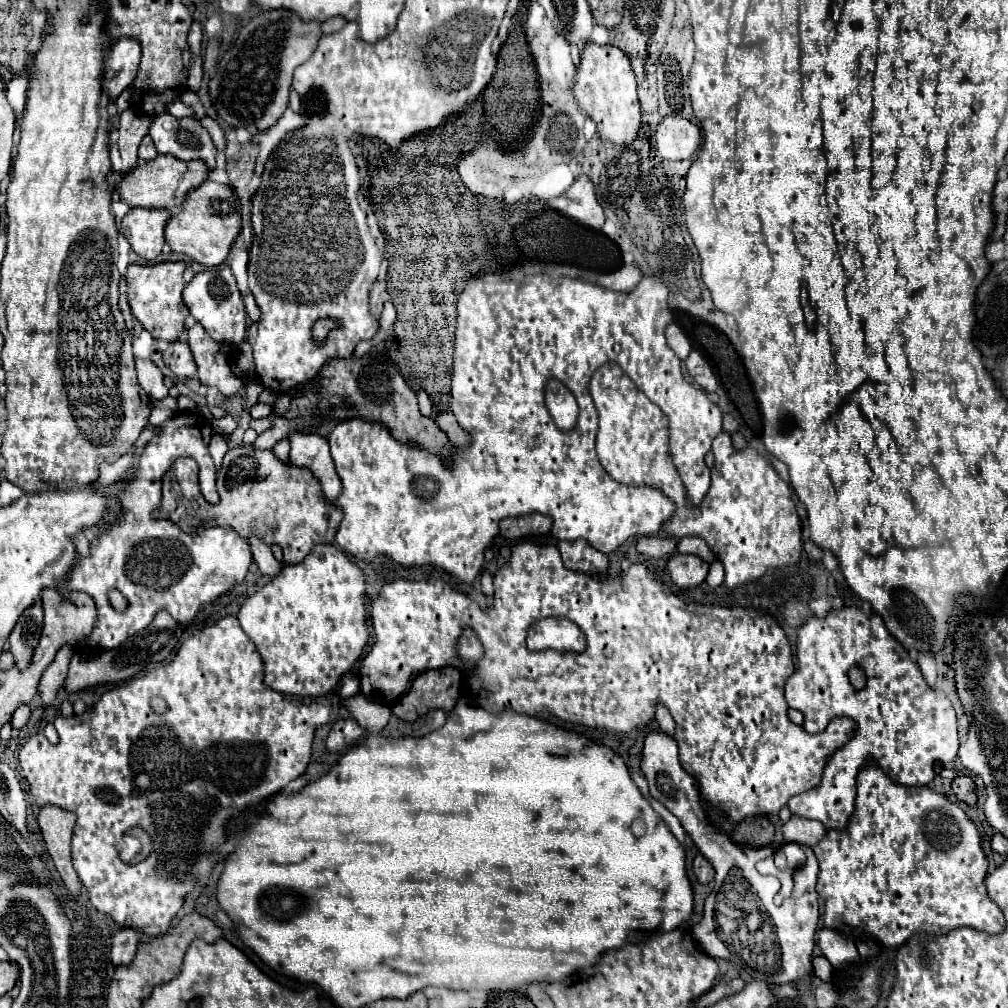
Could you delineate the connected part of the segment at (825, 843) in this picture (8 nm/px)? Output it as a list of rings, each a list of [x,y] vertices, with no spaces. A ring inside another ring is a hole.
[[[868,761],[858,777],[856,777],[856,789],[858,789],[858,799],[856,799],[856,811],[848,823],[846,829],[842,831],[826,831],[824,839],[820,843],[816,843],[814,855],[820,863],[820,873],[818,873],[818,885],[816,891],[818,895],[824,899],[824,927],[828,929],[838,929],[846,935],[850,935],[850,931],[862,931],[862,933],[870,933],[874,935],[884,947],[898,947],[904,941],[910,939],[910,935],[914,931],[926,931],[928,935],[940,935],[940,933],[948,933],[950,929],[956,927],[972,927],[972,929],[980,929],[986,933],[1000,933],[1004,929],[1004,915],[998,909],[998,905],[986,895],[986,887],[984,887],[984,877],[988,871],[988,861],[982,853],[982,845],[980,845],[980,833],[976,829],[976,825],[966,817],[966,813],[956,805],[950,803],[948,797],[934,793],[928,787],[904,787],[904,785],[896,785],[892,783],[882,771],[880,767],[876,767],[872,761]]]

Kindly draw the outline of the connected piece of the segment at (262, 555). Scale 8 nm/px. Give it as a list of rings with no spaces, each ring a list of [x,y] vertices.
[[[250,539],[250,549],[252,549],[252,555],[254,555],[254,561],[258,563],[262,575],[266,577],[276,577],[280,571],[282,571],[282,563],[278,563],[270,551],[268,545],[260,543],[258,539]]]

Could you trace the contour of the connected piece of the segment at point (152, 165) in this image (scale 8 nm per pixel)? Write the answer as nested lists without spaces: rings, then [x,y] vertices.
[[[156,155],[156,159],[150,159],[146,163],[136,165],[128,173],[120,175],[114,193],[120,195],[124,203],[130,207],[148,207],[148,209],[168,209],[178,211],[186,193],[194,187],[198,187],[206,179],[208,167],[202,161],[184,163],[182,159],[176,159],[174,155]]]

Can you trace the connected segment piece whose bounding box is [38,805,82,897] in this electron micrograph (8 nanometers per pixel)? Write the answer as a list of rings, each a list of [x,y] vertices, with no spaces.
[[[44,805],[40,807],[38,813],[38,825],[48,849],[48,855],[52,857],[56,871],[60,873],[64,885],[68,887],[68,891],[78,897],[80,893],[80,879],[72,867],[72,859],[70,859],[70,837],[72,837],[72,829],[76,823],[76,815],[66,813],[64,809],[56,807],[56,805]]]

